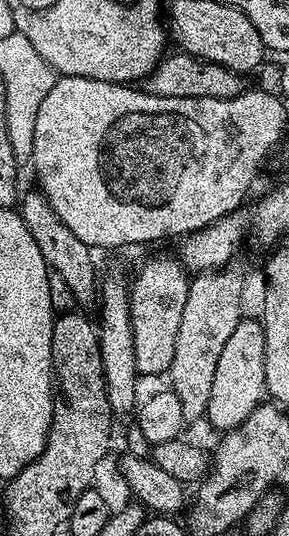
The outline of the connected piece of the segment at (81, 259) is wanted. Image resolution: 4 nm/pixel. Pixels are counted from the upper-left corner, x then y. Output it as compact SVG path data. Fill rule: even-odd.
M39 191L28 193L25 197L23 194L18 201L18 212L30 235L34 235L34 243L38 243L42 259L46 259L51 272L62 275L66 287L70 287L74 295L76 305L95 306L98 301L98 276L96 277L96 261L92 258L94 253L90 246L82 243L82 239L78 239L78 235L74 235L74 231L70 231L70 227L66 227L66 223L62 223L58 215L54 215L54 207L50 207L50 203Z

